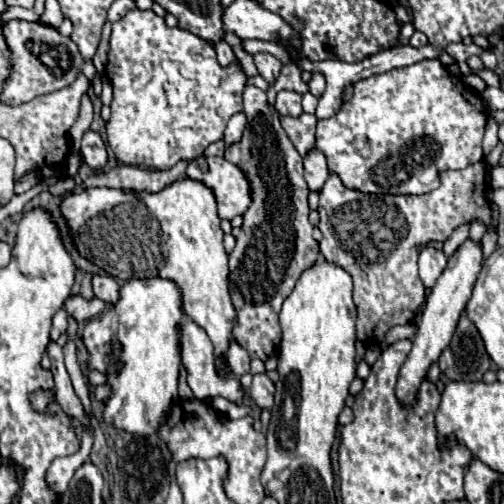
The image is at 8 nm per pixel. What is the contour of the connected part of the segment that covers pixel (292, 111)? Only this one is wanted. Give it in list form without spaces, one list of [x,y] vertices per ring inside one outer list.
[[[278,91],[276,95],[276,111],[278,115],[290,115],[290,117],[298,117],[302,115],[302,105],[300,105],[302,97],[294,91]]]

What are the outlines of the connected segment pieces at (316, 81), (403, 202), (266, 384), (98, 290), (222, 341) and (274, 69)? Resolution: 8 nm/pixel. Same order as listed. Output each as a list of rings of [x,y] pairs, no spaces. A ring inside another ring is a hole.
[[[312,73],[312,81],[308,85],[310,85],[310,93],[314,97],[320,97],[324,93],[324,89],[326,89],[326,79],[324,79],[322,73]]]
[[[480,161],[480,163],[474,163],[462,171],[442,171],[440,173],[440,187],[426,193],[426,195],[366,195],[366,193],[360,193],[360,191],[348,191],[340,177],[336,173],[332,173],[328,177],[328,181],[324,183],[322,191],[320,191],[320,207],[318,207],[318,213],[320,213],[320,231],[324,235],[324,239],[320,241],[320,253],[324,255],[324,259],[328,259],[330,263],[336,263],[338,267],[342,267],[344,271],[348,271],[354,279],[354,303],[358,307],[358,319],[356,319],[356,337],[358,341],[362,343],[382,343],[384,341],[384,335],[388,329],[396,327],[396,325],[404,325],[404,323],[410,323],[416,315],[416,311],[420,309],[420,305],[424,303],[424,285],[418,277],[418,251],[422,245],[430,243],[430,241],[440,241],[444,243],[452,231],[464,223],[472,223],[472,221],[482,221],[486,225],[486,229],[492,227],[492,203],[486,199],[486,193],[488,193],[488,167],[486,167],[486,161]]]
[[[256,373],[252,387],[250,387],[250,399],[260,407],[260,409],[270,409],[274,403],[274,383],[268,379],[266,373]]]
[[[94,275],[92,277],[92,289],[94,289],[94,295],[98,299],[102,299],[104,303],[116,303],[118,301],[118,293],[120,293],[120,287],[118,283],[108,277],[108,275]]]
[[[178,179],[176,183],[168,185],[160,193],[132,193],[122,189],[108,189],[108,187],[88,187],[80,193],[70,193],[62,199],[60,211],[68,223],[74,247],[78,253],[104,269],[108,275],[118,279],[132,279],[132,255],[146,255],[146,261],[136,259],[134,265],[144,265],[148,271],[156,271],[162,279],[170,279],[180,287],[182,293],[182,311],[198,323],[210,337],[214,345],[216,365],[220,375],[226,375],[226,359],[224,353],[232,341],[232,327],[236,323],[236,311],[230,301],[228,293],[228,255],[222,247],[222,229],[220,217],[216,213],[216,199],[214,193],[192,179]]]
[[[258,53],[258,55],[254,55],[254,63],[256,63],[260,75],[266,79],[266,83],[274,85],[274,81],[280,75],[282,63],[274,55],[270,55],[270,53]]]

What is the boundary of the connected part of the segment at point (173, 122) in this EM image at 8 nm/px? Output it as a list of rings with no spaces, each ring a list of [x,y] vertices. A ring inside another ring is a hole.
[[[132,9],[120,21],[112,23],[112,39],[108,51],[106,75],[112,81],[112,117],[106,123],[108,145],[124,165],[146,167],[146,169],[172,169],[178,161],[196,159],[204,149],[224,137],[228,119],[242,111],[242,89],[246,85],[246,75],[240,61],[222,67],[216,59],[214,47],[178,27],[166,27],[164,19],[154,11]]]

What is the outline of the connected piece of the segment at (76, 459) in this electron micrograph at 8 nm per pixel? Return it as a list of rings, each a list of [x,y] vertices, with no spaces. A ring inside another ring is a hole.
[[[86,429],[84,435],[82,435],[82,447],[80,447],[80,451],[78,451],[76,455],[70,455],[70,457],[60,457],[60,459],[56,459],[56,465],[54,465],[54,463],[50,465],[46,479],[48,479],[50,487],[52,487],[58,495],[62,495],[62,493],[66,491],[66,487],[68,487],[74,471],[76,471],[82,463],[88,461],[90,449],[92,449],[92,431]]]

